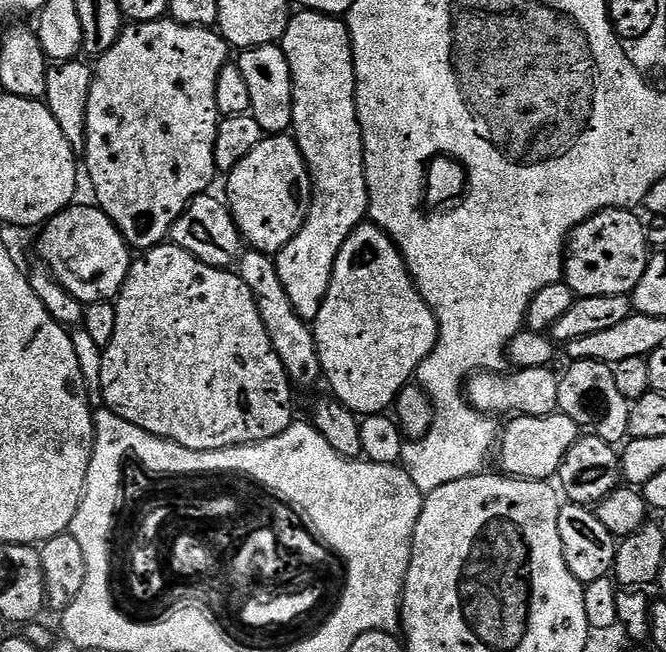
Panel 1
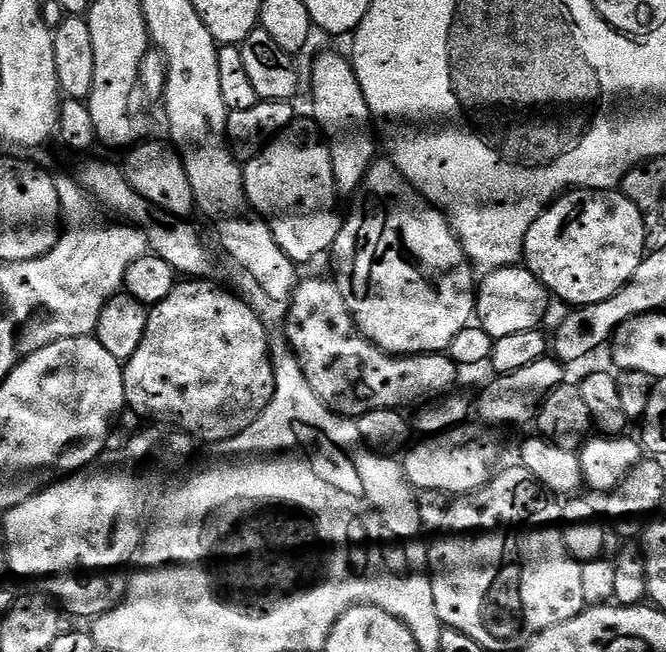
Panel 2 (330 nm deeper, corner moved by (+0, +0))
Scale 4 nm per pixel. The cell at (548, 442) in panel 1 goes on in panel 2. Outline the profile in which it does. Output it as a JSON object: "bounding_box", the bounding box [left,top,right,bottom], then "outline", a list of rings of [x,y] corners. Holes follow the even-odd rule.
{"bounding_box":[402,422,496,498],"outline":[[[465,422],[440,435],[429,435],[421,439],[417,448],[409,447],[408,457],[403,457],[402,463],[404,476],[413,489],[420,492],[438,490],[459,498],[484,487],[494,475],[492,459],[496,456],[496,444],[488,433],[491,431],[487,427],[479,427],[475,428],[472,422]]]}

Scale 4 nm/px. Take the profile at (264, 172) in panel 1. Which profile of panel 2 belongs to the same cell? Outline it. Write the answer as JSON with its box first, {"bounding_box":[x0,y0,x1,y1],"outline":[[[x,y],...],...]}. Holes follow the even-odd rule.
{"bounding_box":[243,118,342,266],"outline":[[[297,118],[267,148],[243,165],[248,202],[264,217],[278,246],[297,265],[304,266],[336,243],[342,216],[336,213],[338,193],[330,150],[311,119]]]}

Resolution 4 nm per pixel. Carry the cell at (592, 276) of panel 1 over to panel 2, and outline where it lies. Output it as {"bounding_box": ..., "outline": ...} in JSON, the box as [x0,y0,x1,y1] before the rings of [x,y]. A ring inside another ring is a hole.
{"bounding_box":[523,188,648,306],"outline":[[[582,188],[569,190],[556,197],[545,212],[530,226],[524,239],[523,263],[528,271],[543,282],[553,297],[565,300],[568,306],[583,306],[594,302],[606,302],[622,286],[630,282],[632,275],[638,270],[646,255],[644,243],[648,240],[648,232],[644,229],[645,213],[630,202],[619,190],[597,190]]]}

